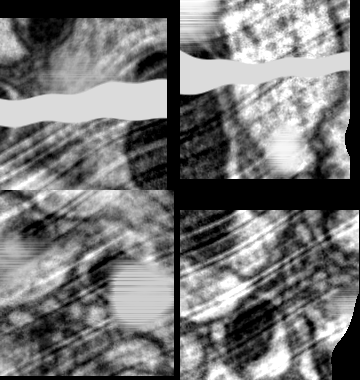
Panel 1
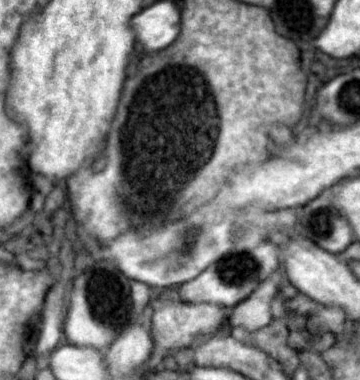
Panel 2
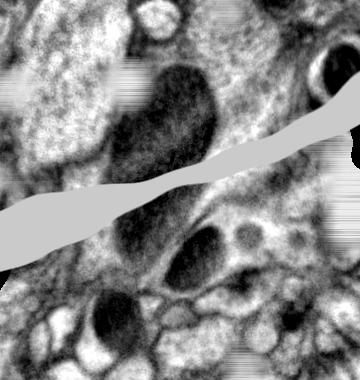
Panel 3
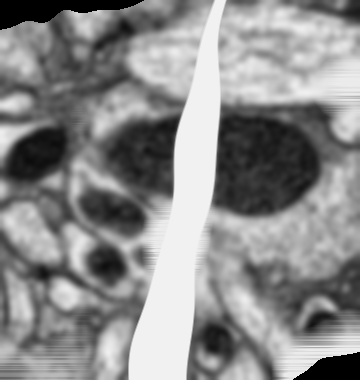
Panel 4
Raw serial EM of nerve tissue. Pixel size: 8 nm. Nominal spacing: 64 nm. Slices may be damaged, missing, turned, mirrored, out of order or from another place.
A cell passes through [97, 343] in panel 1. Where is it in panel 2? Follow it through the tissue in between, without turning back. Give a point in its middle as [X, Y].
[273, 340]

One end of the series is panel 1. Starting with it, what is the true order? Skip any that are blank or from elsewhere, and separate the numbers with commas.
1, 2, 4, 3

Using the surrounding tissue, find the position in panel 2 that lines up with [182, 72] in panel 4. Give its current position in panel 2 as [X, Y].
[75, 138]

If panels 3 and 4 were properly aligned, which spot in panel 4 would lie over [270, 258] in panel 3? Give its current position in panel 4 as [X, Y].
[137, 282]

